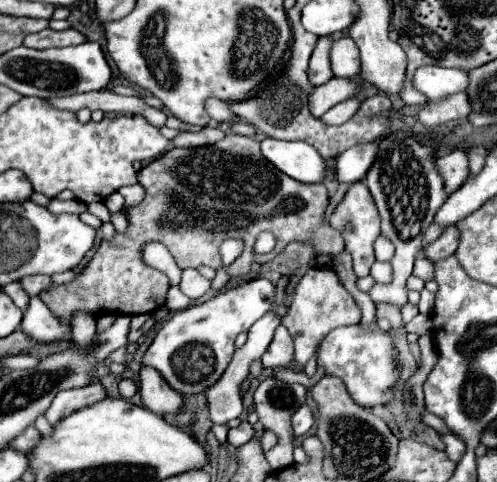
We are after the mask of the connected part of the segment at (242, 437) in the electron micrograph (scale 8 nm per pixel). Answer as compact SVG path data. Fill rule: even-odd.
M246 420L238 426L238 428L230 428L230 432L228 432L228 444L232 444L232 446L242 446L242 444L246 444L246 442L250 442L252 438L254 438L254 428L252 428L252 424L248 424Z

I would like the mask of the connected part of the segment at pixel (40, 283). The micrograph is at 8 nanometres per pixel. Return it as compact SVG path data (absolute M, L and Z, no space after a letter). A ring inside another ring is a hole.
M26 276L20 280L20 284L28 296L38 296L44 288L48 288L52 284L52 280L50 280L50 276Z

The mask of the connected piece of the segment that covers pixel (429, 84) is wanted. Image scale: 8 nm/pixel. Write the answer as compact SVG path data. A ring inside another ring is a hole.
M422 66L414 74L414 88L428 96L428 100L438 100L448 94L456 94L468 88L468 72L460 68L440 68Z

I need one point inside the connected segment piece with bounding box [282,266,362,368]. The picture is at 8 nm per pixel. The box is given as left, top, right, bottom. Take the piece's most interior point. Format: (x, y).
(320, 302)

